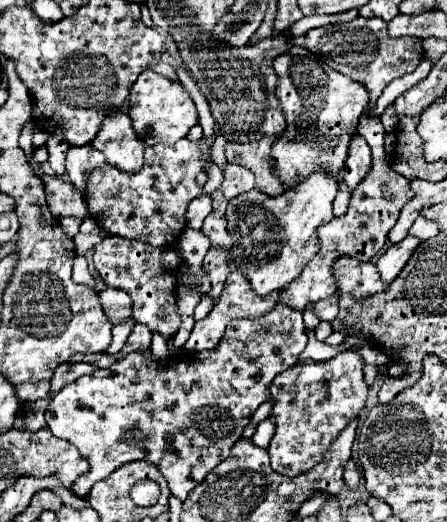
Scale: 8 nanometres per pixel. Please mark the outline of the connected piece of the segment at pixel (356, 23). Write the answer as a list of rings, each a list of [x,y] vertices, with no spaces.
[[[357,17],[349,23],[335,23],[319,29],[311,29],[305,37],[305,45],[311,53],[319,55],[325,63],[335,67],[339,73],[349,75],[351,79],[363,81],[371,93],[369,107],[375,105],[381,91],[397,77],[415,71],[423,59],[421,39],[417,37],[391,37],[387,33],[387,23],[379,17]]]

